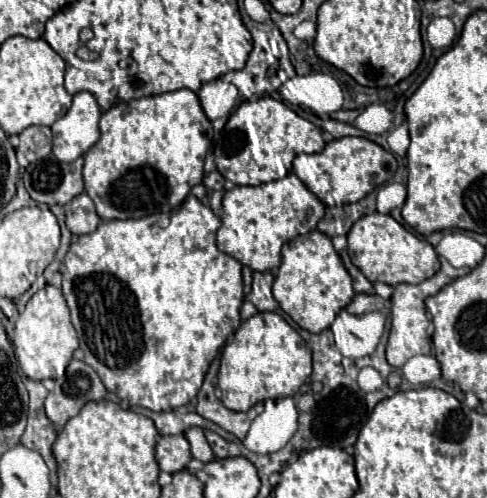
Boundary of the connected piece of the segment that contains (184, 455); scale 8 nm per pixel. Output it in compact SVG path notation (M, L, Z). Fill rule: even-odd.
M183 434L177 436L159 436L157 442L157 462L163 472L179 472L181 468L187 468L191 460L191 448Z

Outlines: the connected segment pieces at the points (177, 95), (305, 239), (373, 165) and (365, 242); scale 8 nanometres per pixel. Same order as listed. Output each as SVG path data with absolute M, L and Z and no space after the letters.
M183 88L161 96L147 96L115 104L101 116L99 128L101 138L85 154L83 166L85 192L95 202L99 218L125 220L125 218L143 218L157 212L167 214L185 200L185 196L191 192L195 184L201 184L203 162L211 146L213 126L203 114L203 108L195 92Z
M313 230L283 244L283 262L273 282L273 296L303 330L323 332L333 324L341 308L351 304L355 290L349 272L331 244L331 238Z
M339 138L331 140L319 154L299 154L293 160L293 172L299 180L327 206L359 202L379 186L387 184L397 170L397 160L391 152L367 138Z
M369 214L361 216L347 234L349 246L347 252L351 262L363 272L369 282L385 282L389 286L397 284L421 284L423 280L431 278L439 268L439 256L435 248L427 242L417 238L413 232L403 228L397 220L389 214Z

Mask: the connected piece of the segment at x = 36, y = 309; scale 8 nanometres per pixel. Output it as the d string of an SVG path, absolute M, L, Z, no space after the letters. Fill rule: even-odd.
M45 286L31 296L23 314L19 314L15 322L15 336L13 348L19 360L21 370L31 380L45 380L46 378L63 379L73 352L77 350L79 340L77 332L69 318L69 308L63 298L61 288Z

